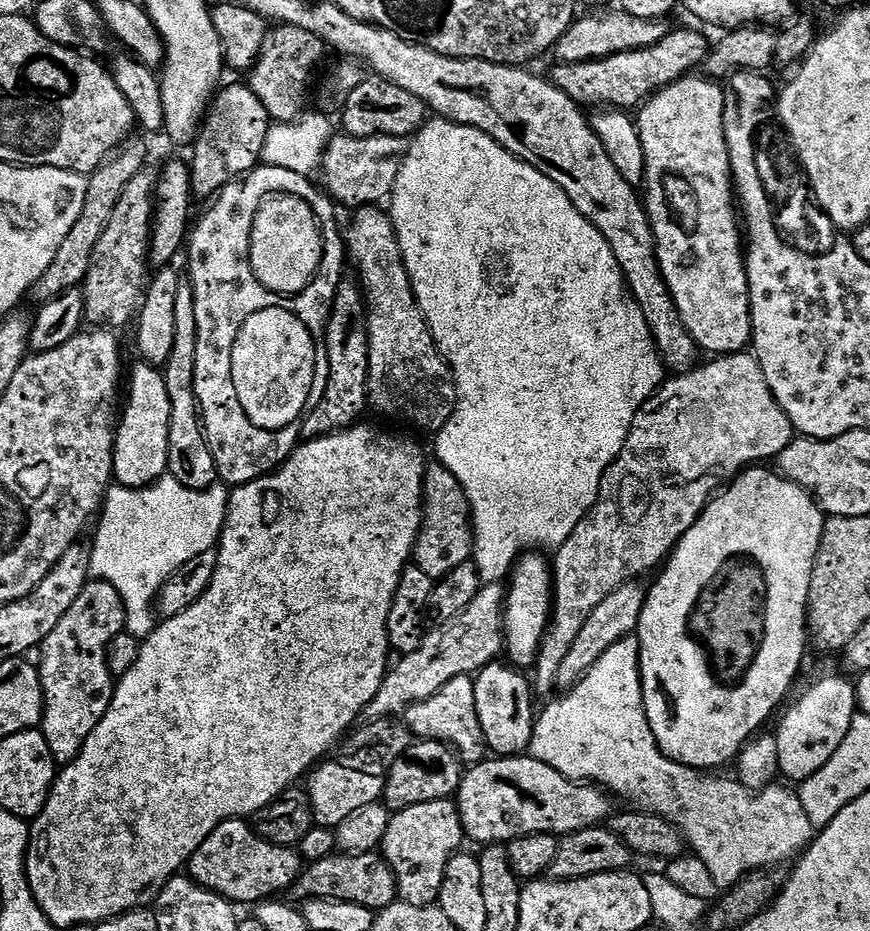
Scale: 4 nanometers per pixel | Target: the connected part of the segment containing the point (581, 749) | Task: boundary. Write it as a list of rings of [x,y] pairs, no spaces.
[[[635,635],[622,638],[618,642],[614,642],[614,646],[610,646],[610,650],[606,650],[606,654],[602,654],[602,658],[598,658],[598,662],[594,662],[594,666],[589,672],[576,683],[573,688],[567,689],[563,693],[561,700],[556,700],[553,704],[548,704],[537,715],[536,726],[532,729],[532,746],[530,755],[536,760],[541,760],[550,765],[554,770],[558,770],[558,774],[562,774],[567,780],[577,782],[591,782],[605,790],[613,797],[621,796],[624,800],[633,800],[633,805],[639,806],[643,811],[652,812],[655,816],[666,818],[684,837],[687,847],[699,857],[702,862],[710,869],[711,877],[720,890],[733,888],[741,878],[747,876],[749,872],[758,872],[768,870],[771,864],[780,864],[784,859],[797,854],[803,853],[804,849],[812,843],[814,839],[814,829],[810,818],[806,818],[806,810],[802,810],[802,802],[799,795],[795,791],[792,792],[788,788],[776,788],[777,786],[769,786],[759,790],[753,790],[740,783],[739,779],[732,780],[715,780],[715,775],[705,774],[701,769],[688,768],[678,761],[670,759],[662,749],[658,746],[658,742],[654,738],[654,734],[650,730],[650,722],[646,718],[646,710],[644,709],[644,691],[642,690],[642,682],[640,681],[640,642]]]

